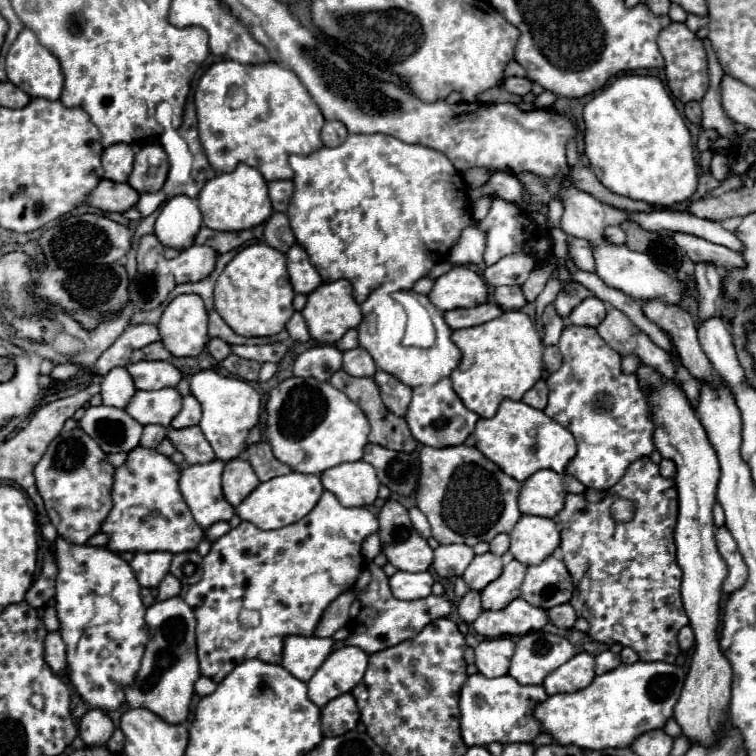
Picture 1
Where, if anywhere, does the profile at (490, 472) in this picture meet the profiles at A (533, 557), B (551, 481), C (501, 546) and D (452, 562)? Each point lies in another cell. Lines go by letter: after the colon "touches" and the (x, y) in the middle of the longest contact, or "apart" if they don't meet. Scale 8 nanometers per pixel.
A: touches (515, 523)
B: touches (517, 500)
C: touches (498, 534)
D: touches (456, 543)

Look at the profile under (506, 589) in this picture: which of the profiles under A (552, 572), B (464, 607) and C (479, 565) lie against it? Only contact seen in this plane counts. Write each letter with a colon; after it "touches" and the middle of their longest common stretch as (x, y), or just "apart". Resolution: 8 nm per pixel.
A: touches (523, 581)
B: touches (480, 601)
C: touches (496, 578)

